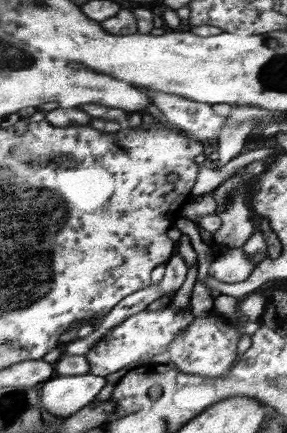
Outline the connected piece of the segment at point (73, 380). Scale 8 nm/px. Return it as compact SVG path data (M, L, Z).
M91 373L53 376L40 390L43 408L57 417L68 417L95 400L106 384L105 377Z

